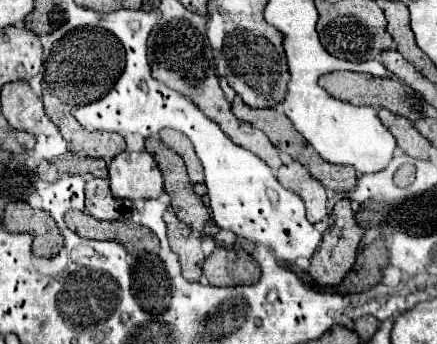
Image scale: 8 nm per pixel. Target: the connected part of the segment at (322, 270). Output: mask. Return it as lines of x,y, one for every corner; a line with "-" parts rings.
347,198
339,200
335,204
331,216
329,216
329,226
323,232
321,246
315,252
315,256
311,258
311,268
309,268
311,278
321,286
337,286
345,278
345,274
351,270
351,266
355,264
361,238
363,238
363,230
355,222
355,216
353,216
353,210
349,206
349,200

